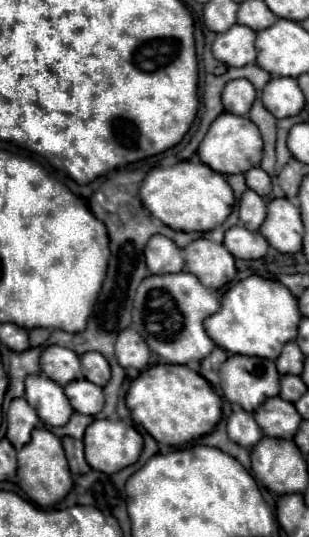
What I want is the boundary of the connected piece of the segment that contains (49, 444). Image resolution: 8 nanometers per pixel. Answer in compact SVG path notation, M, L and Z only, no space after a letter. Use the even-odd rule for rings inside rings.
M33 429L31 441L17 453L17 483L31 501L41 507L57 505L73 485L61 439L47 429Z

